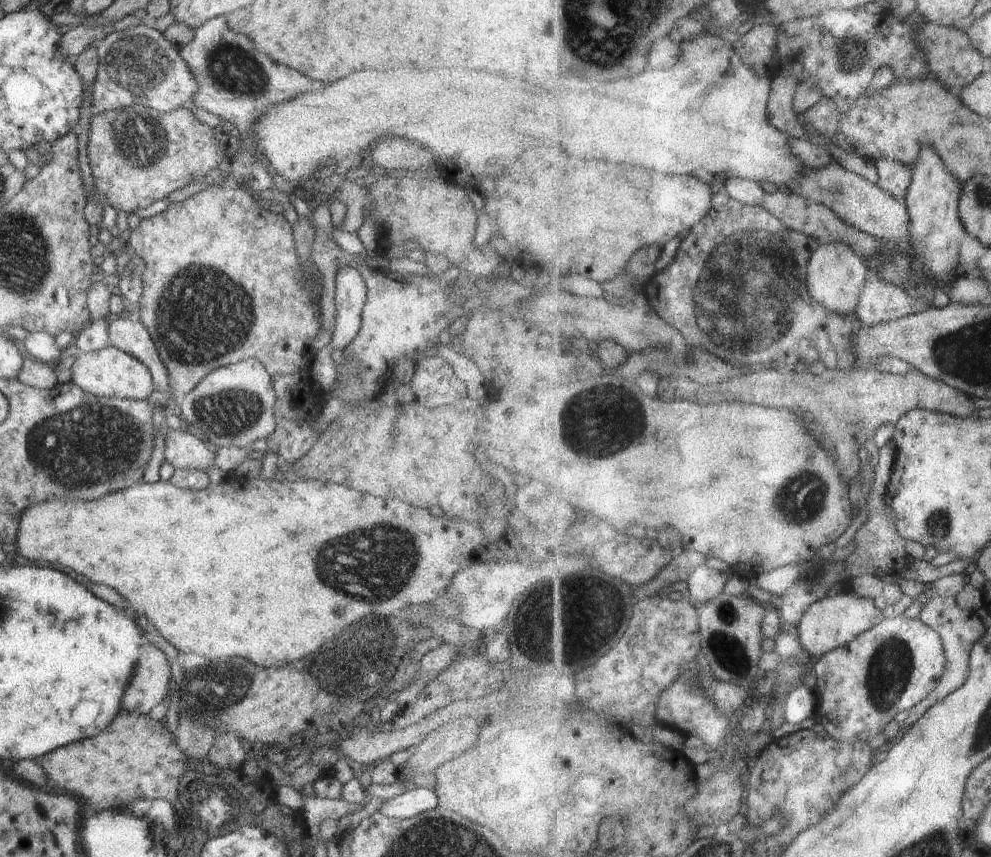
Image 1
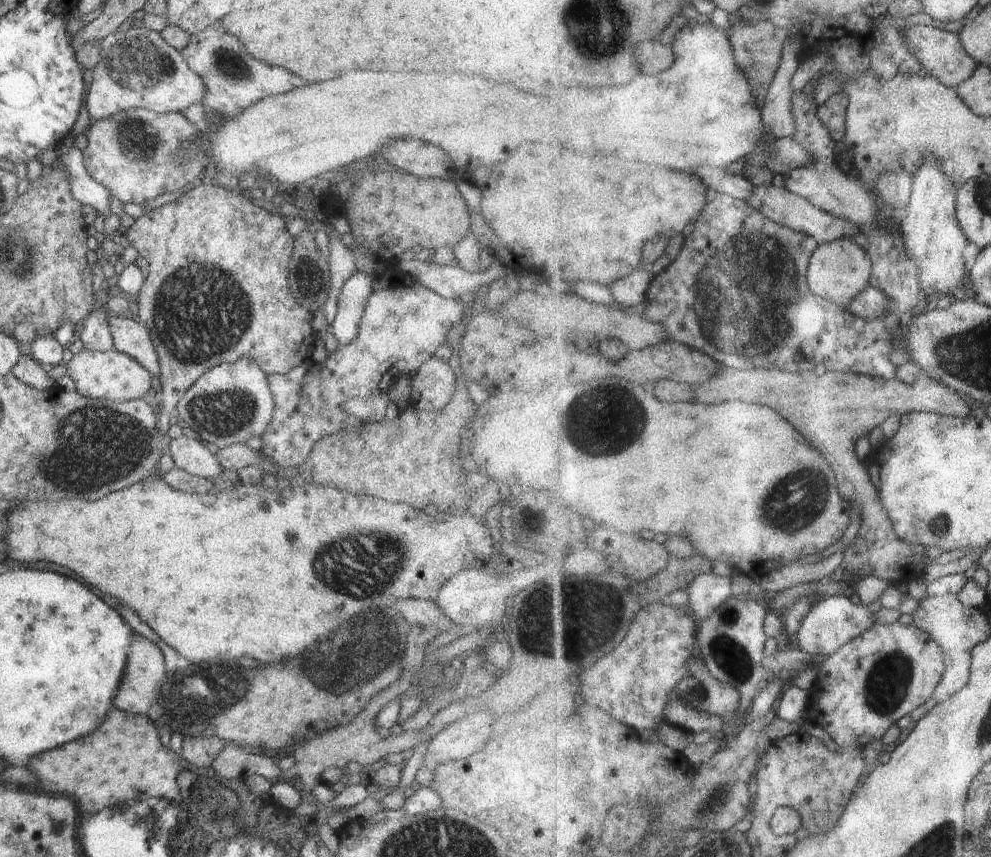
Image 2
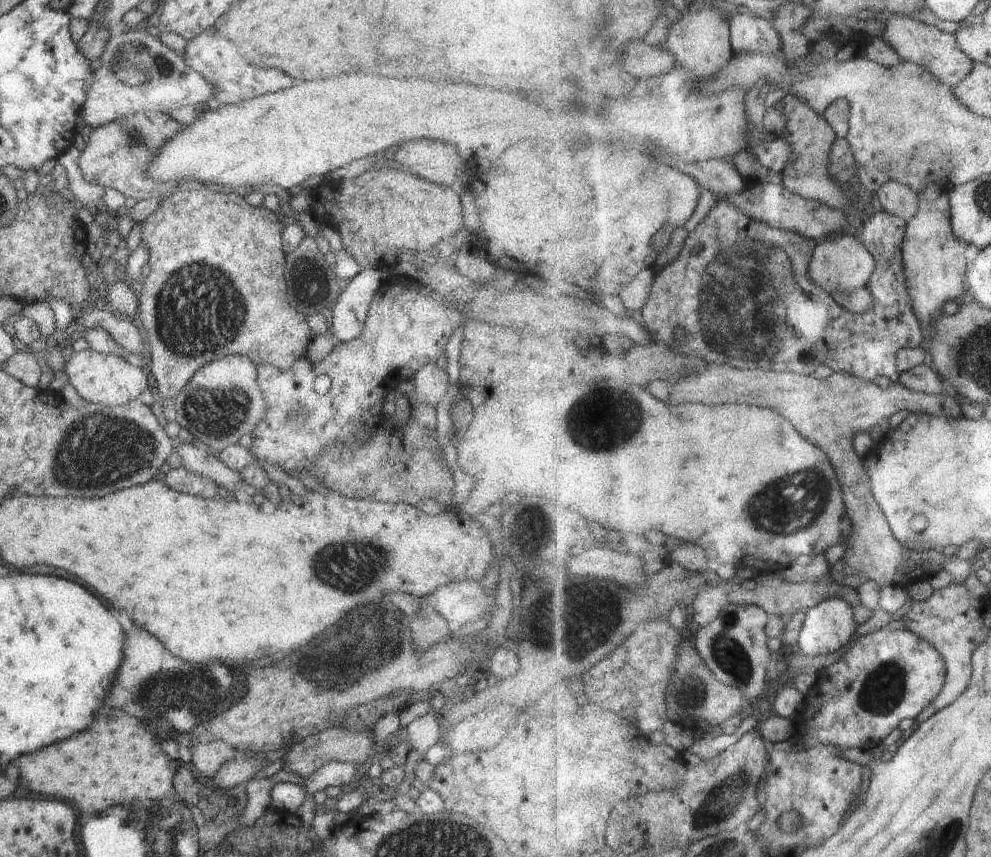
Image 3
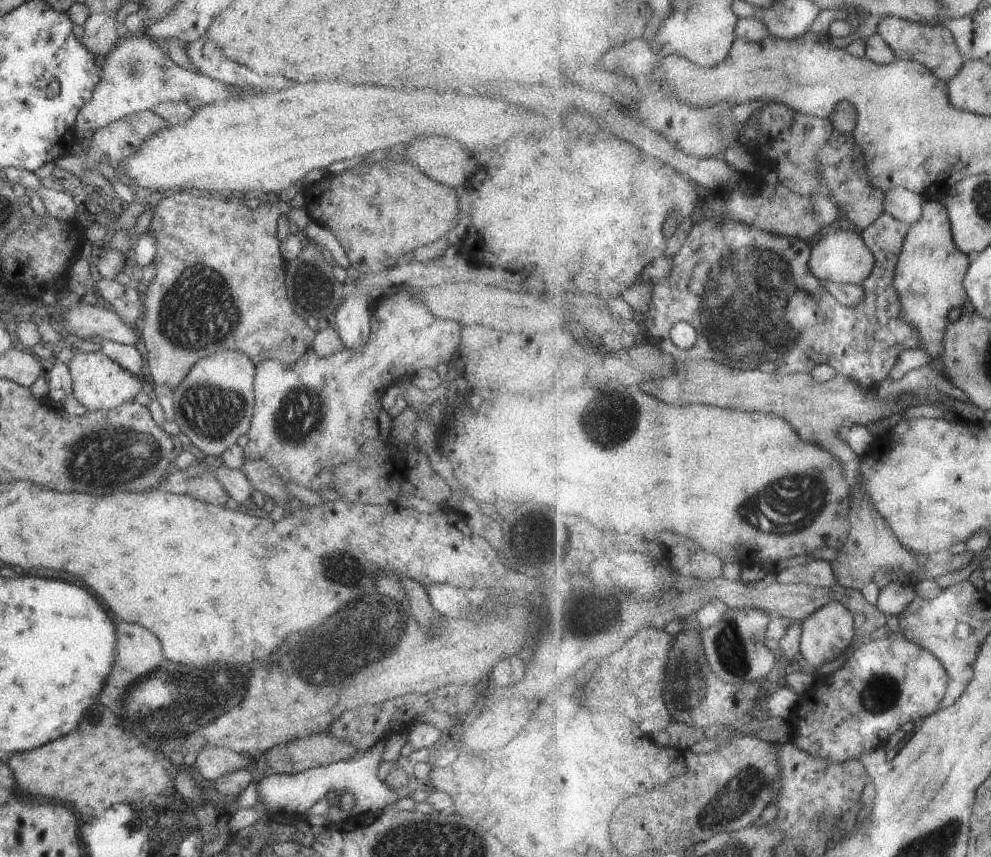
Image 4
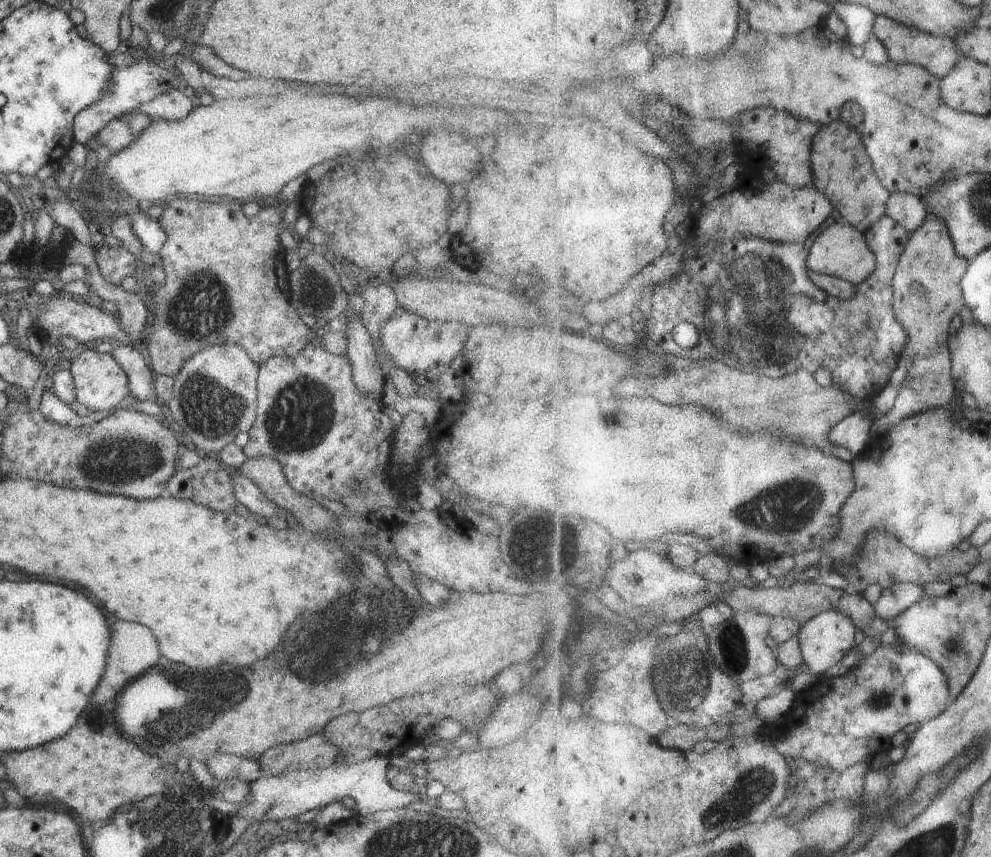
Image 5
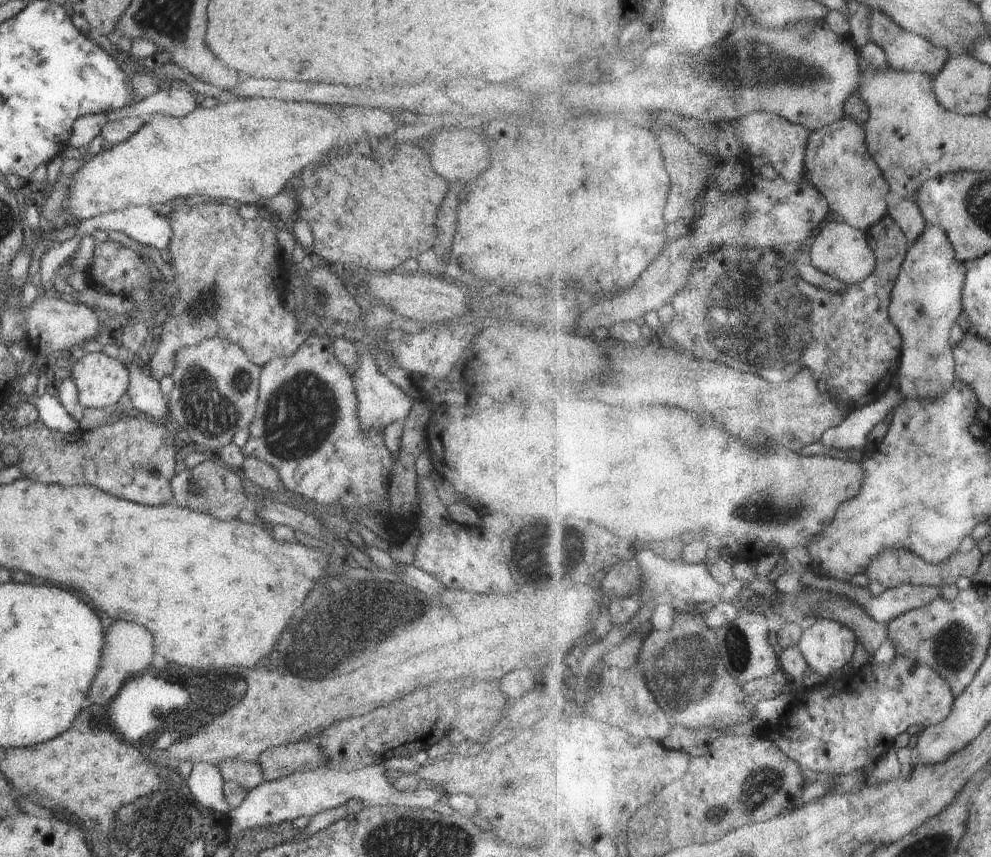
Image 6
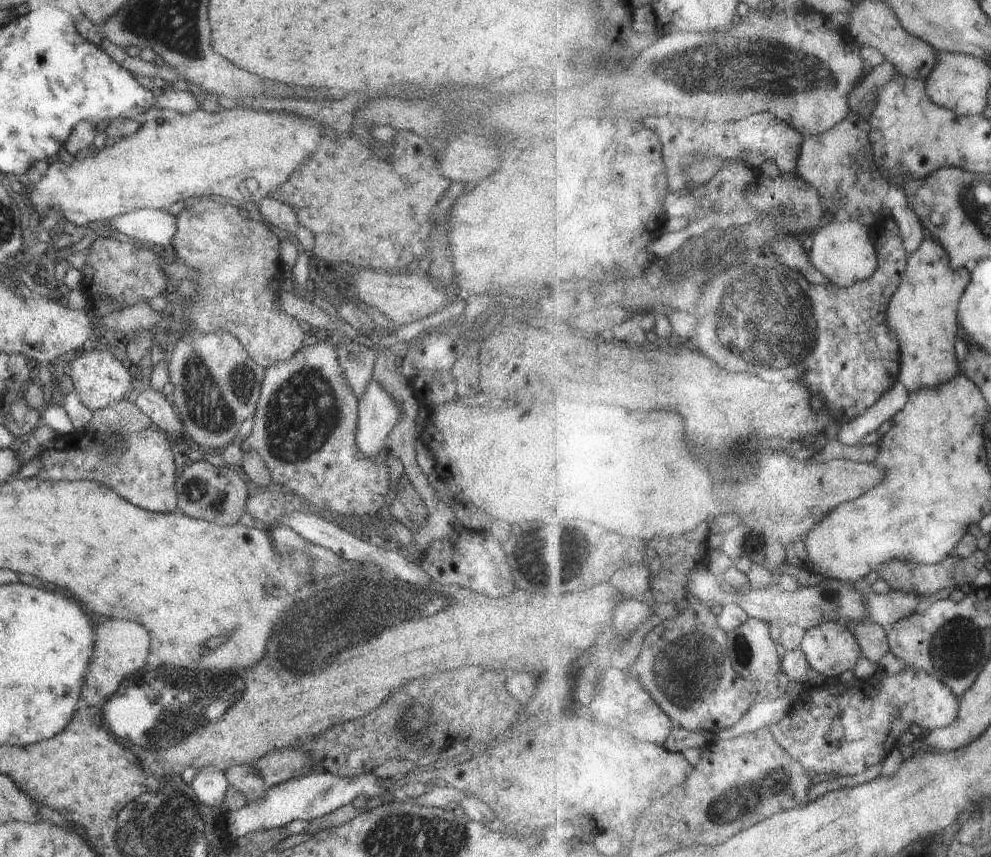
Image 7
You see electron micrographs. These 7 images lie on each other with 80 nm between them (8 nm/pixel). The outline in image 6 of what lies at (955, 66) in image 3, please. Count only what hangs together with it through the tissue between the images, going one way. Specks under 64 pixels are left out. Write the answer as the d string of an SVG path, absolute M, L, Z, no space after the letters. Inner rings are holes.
M872 10L870 34L871 40L879 44L887 52L890 66L899 71L917 70L918 73L937 77L945 68L945 64L951 56L948 49L936 46L927 38L912 31L907 31L905 27L898 24L896 18L893 19L884 11Z

